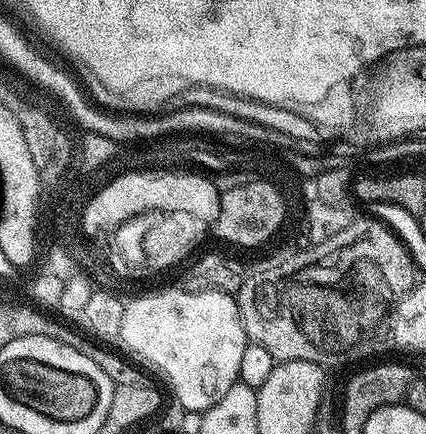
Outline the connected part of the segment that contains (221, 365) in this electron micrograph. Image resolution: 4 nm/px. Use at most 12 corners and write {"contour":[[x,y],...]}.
{"contour":[[227,292],[124,305],[118,340],[204,413],[240,379]]}

